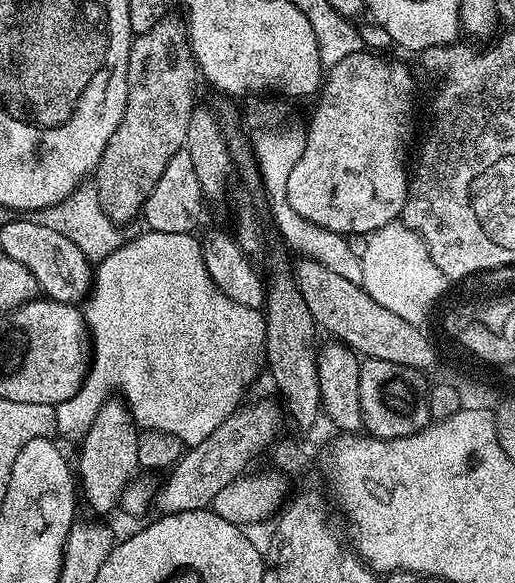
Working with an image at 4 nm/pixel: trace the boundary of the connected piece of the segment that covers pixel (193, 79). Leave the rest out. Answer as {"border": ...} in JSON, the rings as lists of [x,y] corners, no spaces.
{"border":[[[166,16],[155,23],[147,32],[136,35],[129,49],[129,67],[127,68],[127,108],[123,112],[123,120],[119,120],[119,128],[115,128],[111,140],[107,140],[107,148],[103,148],[103,156],[95,171],[95,185],[99,204],[111,216],[111,220],[128,224],[140,215],[145,206],[151,188],[163,176],[163,168],[167,168],[167,160],[175,156],[175,152],[185,149],[187,126],[195,105],[193,97],[197,94],[199,71],[193,58],[193,49],[189,43],[189,31],[181,26],[172,16]]]}

